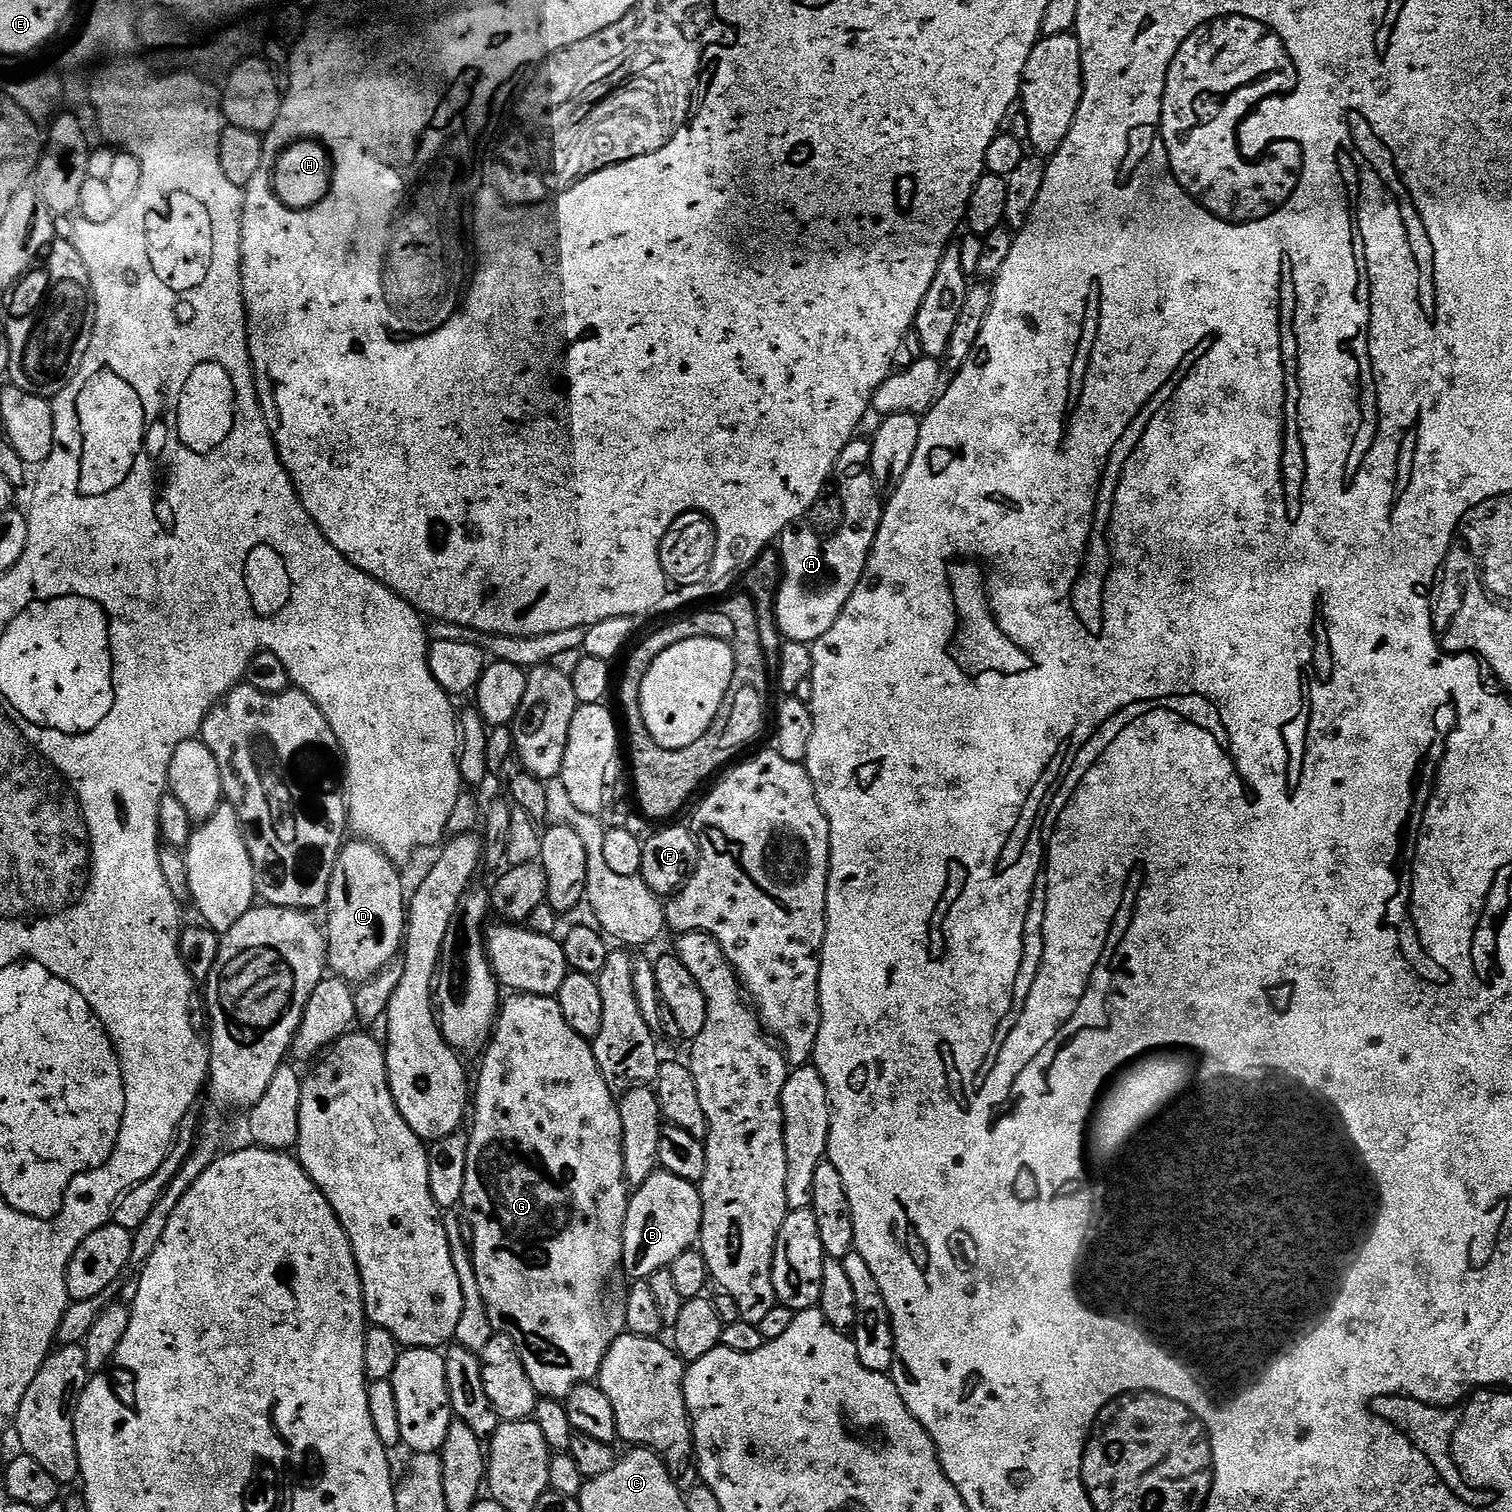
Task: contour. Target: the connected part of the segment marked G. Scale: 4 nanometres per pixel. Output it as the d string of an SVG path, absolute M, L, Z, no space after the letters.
M509 995L499 1006L499 1015L496 1018L491 1039L482 1053L482 1059L484 1061L480 1064L480 1077L477 1080L475 1077L474 1099L470 1104L470 1124L472 1120L472 1132L469 1131L467 1133L469 1150L466 1154L465 1190L462 1201L462 1208L466 1213L466 1222L472 1227L470 1237L470 1243L472 1243L471 1275L478 1282L478 1290L482 1290L482 1298L486 1302L486 1310L488 1311L488 1317L490 1318L493 1329L497 1333L509 1336L514 1342L514 1346L522 1358L522 1366L526 1370L526 1374L530 1378L530 1382L534 1386L536 1393L550 1400L563 1401L564 1397L570 1394L570 1390L574 1386L587 1384L595 1381L599 1377L600 1367L606 1358L606 1354L610 1350L610 1346L621 1336L626 1328L624 1315L626 1314L626 1298L628 1297L628 1293L626 1291L626 1283L624 1284L625 1277L622 1275L622 1265L624 1263L624 1223L626 1222L626 1214L628 1213L630 1185L624 1178L623 1128L622 1118L619 1117L619 1110L617 1108L618 1100L612 1089L609 1088L608 1083L602 1078L600 1067L592 1053L591 1043L576 1033L574 1026L570 1026L570 1022L566 1022L566 1014L562 1014L562 1006L560 1005L559 999L550 996Z

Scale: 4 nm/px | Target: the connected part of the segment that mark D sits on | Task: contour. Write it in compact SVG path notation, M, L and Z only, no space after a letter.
M352 838L340 849L328 887L328 968L341 980L369 980L401 953L406 931L406 892L397 865L374 844Z

